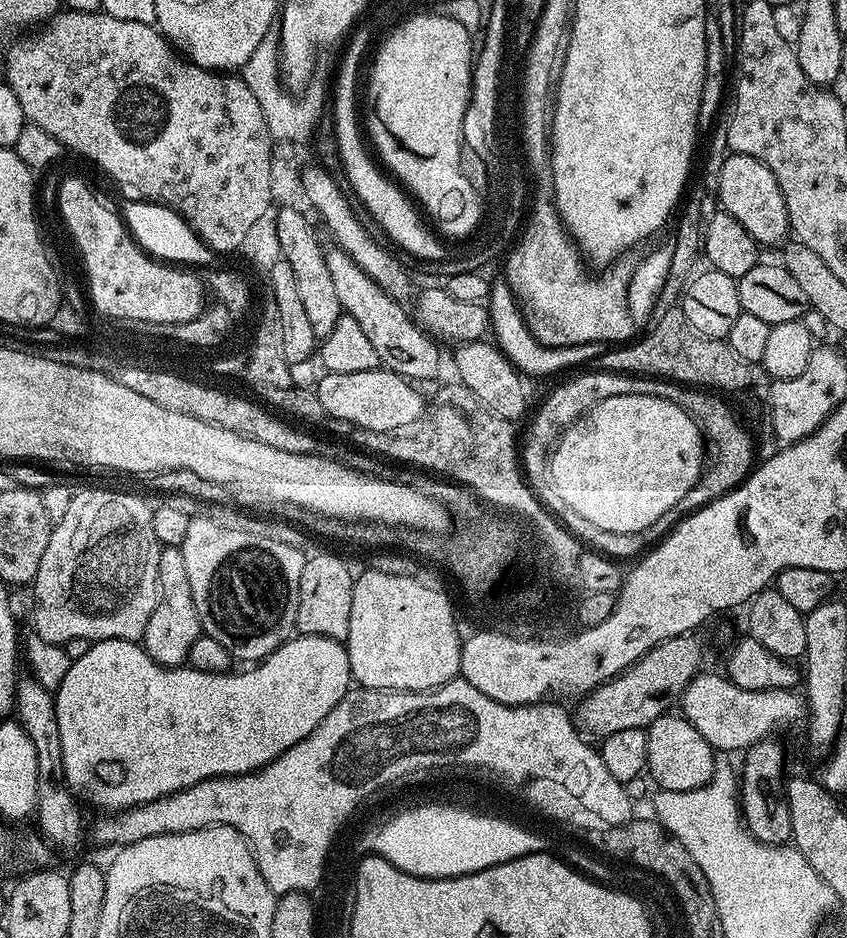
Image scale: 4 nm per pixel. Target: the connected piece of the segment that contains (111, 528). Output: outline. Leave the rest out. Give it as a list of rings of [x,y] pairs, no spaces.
[[[84,488],[73,491],[70,510],[66,510],[62,519],[55,521],[50,534],[50,542],[46,542],[46,554],[42,554],[42,562],[38,566],[38,574],[30,591],[36,595],[36,605],[32,608],[32,624],[35,635],[46,642],[63,646],[67,640],[86,638],[97,640],[135,640],[139,641],[146,630],[146,622],[150,622],[150,614],[154,614],[160,590],[158,582],[158,558],[162,545],[158,542],[158,534],[154,534],[153,505],[147,504],[140,496],[131,496],[128,492],[111,492],[108,488]]]

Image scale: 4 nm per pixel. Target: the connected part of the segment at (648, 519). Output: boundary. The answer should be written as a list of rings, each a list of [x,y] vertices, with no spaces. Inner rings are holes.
[[[618,394],[614,398],[606,398],[595,404],[593,408],[589,408],[560,436],[550,457],[550,479],[552,487],[558,490],[558,494],[562,494],[562,502],[566,506],[570,506],[570,510],[574,510],[574,514],[582,514],[582,518],[586,518],[586,522],[594,522],[594,526],[607,532],[641,532],[646,530],[646,526],[665,519],[671,508],[676,508],[679,504],[681,507],[687,501],[690,490],[700,481],[700,474],[704,470],[705,455],[704,434],[690,418],[690,414],[686,414],[686,410],[674,406],[674,402],[666,402],[662,398],[654,398],[646,394]]]

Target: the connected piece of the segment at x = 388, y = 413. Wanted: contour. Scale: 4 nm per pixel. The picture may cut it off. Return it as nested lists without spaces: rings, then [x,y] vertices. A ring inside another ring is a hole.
[[[381,366],[374,370],[358,370],[358,374],[325,371],[317,379],[314,391],[328,418],[350,422],[353,429],[386,431],[410,426],[423,415],[426,400],[420,397],[416,388],[419,387],[407,376],[400,376]]]

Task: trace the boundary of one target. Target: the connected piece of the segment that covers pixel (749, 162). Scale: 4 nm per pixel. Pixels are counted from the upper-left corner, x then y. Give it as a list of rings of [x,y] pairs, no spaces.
[[[741,152],[725,155],[721,162],[721,174],[715,193],[719,207],[734,218],[738,218],[746,234],[755,238],[757,245],[780,246],[789,239],[788,211],[782,198],[782,190],[778,190],[778,178],[774,178],[774,174],[770,174],[770,166],[758,162],[758,158],[752,158]]]

